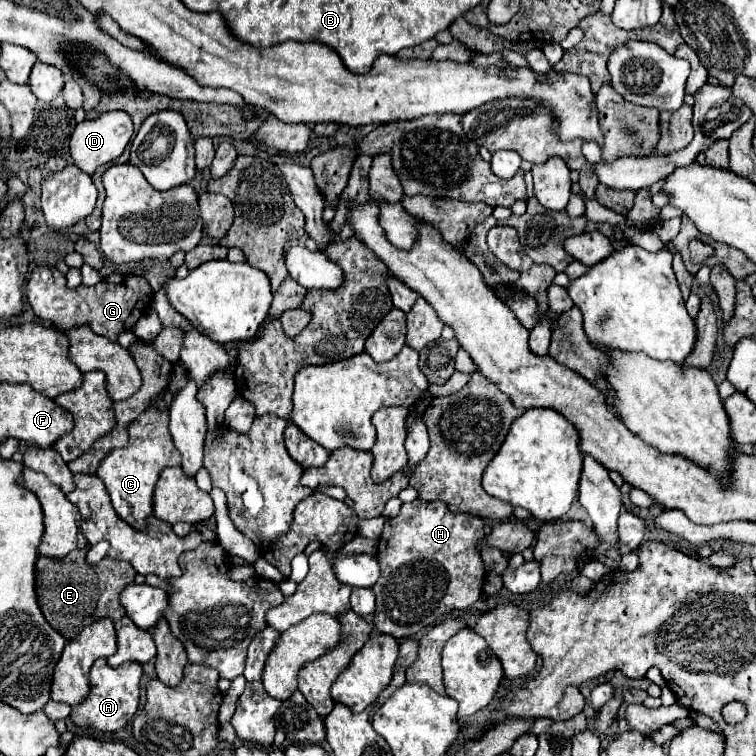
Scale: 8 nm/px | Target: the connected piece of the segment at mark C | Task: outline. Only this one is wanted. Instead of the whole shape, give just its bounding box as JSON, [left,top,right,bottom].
[97,409,181,531]

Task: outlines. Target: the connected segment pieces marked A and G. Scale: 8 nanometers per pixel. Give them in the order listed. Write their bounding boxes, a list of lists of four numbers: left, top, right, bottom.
[[71,659,143,731],[27,267,155,341]]

